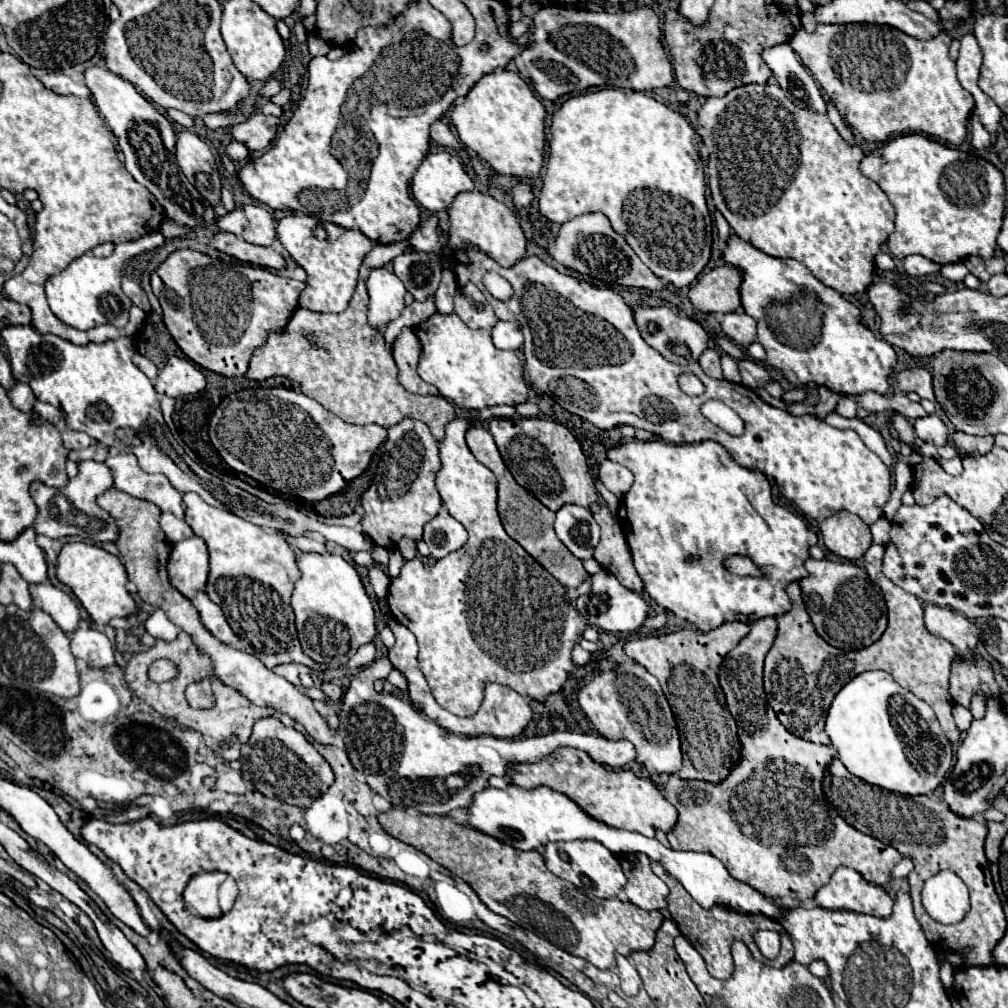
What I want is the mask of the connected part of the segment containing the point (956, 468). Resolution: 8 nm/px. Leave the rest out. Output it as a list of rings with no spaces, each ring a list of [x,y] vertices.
[[[956,456],[954,460],[944,460],[944,458],[938,458],[938,464],[948,472],[948,474],[960,474],[962,472],[962,460]]]

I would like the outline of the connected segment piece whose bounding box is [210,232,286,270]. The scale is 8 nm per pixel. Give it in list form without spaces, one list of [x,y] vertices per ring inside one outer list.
[[[216,232],[210,240],[210,246],[216,248],[218,252],[224,252],[224,254],[240,260],[240,262],[248,262],[254,266],[276,268],[276,270],[286,266],[286,260],[272,248],[248,244],[246,240],[234,236],[234,234],[228,234],[228,232]]]

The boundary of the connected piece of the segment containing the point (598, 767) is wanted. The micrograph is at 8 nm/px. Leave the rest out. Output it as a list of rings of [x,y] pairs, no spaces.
[[[558,748],[556,752],[552,752],[552,756],[548,756],[548,760],[540,760],[536,764],[520,764],[518,772],[512,776],[512,782],[520,788],[536,788],[540,784],[550,786],[566,796],[570,796],[584,812],[588,812],[590,816],[606,822],[608,826],[614,828],[626,828],[630,832],[640,832],[644,836],[654,836],[656,828],[663,828],[664,831],[671,831],[675,826],[678,818],[676,808],[660,794],[660,790],[652,784],[652,780],[646,778],[638,778],[632,770],[612,770],[612,768],[604,768],[602,764],[596,764],[586,752],[576,750],[576,748]]]

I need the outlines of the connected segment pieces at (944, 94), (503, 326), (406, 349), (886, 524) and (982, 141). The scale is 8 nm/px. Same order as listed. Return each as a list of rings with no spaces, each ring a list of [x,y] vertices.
[[[818,24],[812,34],[796,30],[790,46],[820,82],[824,94],[834,100],[842,122],[866,142],[886,142],[902,134],[924,134],[942,144],[958,146],[966,140],[966,124],[974,112],[974,100],[956,78],[956,64],[948,56],[950,42],[948,32],[920,42],[880,24]]]
[[[498,322],[492,328],[492,340],[500,350],[518,350],[522,346],[522,332],[514,322]]]
[[[412,328],[400,330],[400,336],[392,344],[392,356],[398,366],[398,380],[408,392],[422,394],[422,396],[438,392],[434,386],[426,384],[416,372],[418,358],[420,358],[420,342]]]
[[[885,517],[876,520],[874,524],[870,524],[870,534],[872,534],[872,542],[874,544],[888,544],[890,541],[891,522]]]
[[[974,114],[970,122],[972,122],[972,140],[970,140],[970,146],[976,148],[976,150],[988,148],[990,146],[990,134],[984,130],[984,126],[978,120],[978,116]]]

